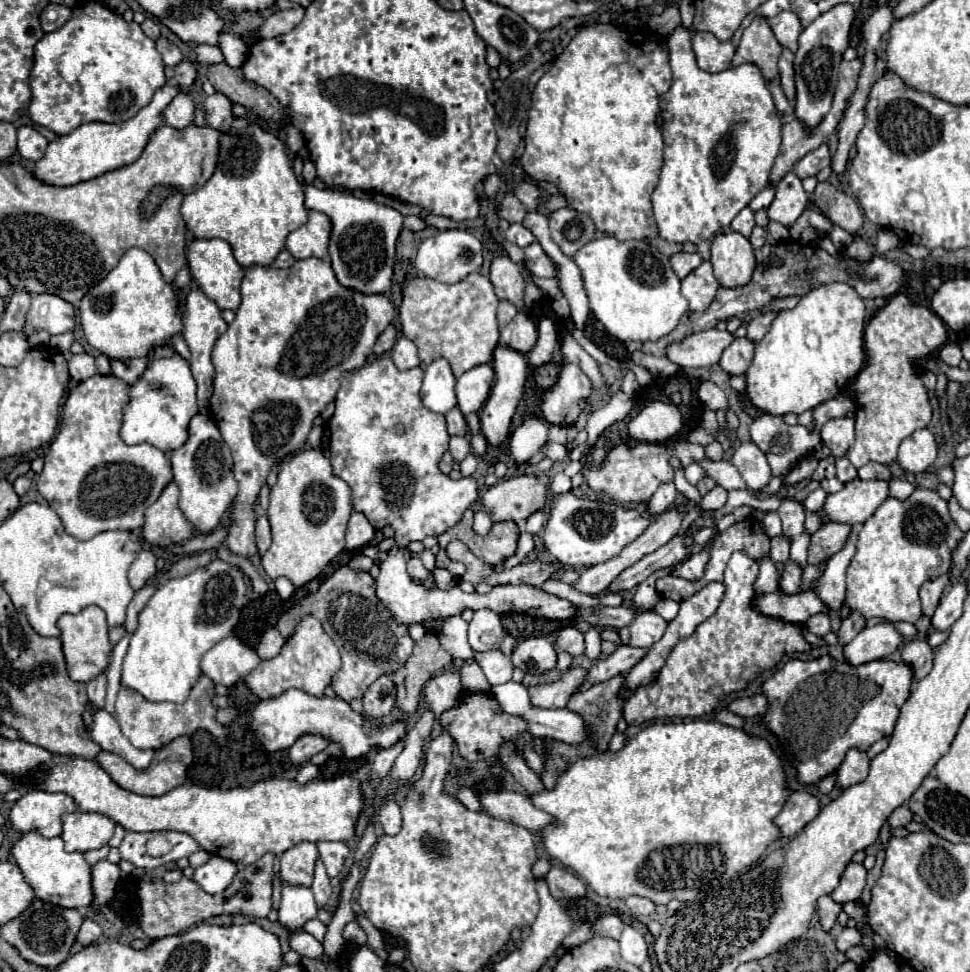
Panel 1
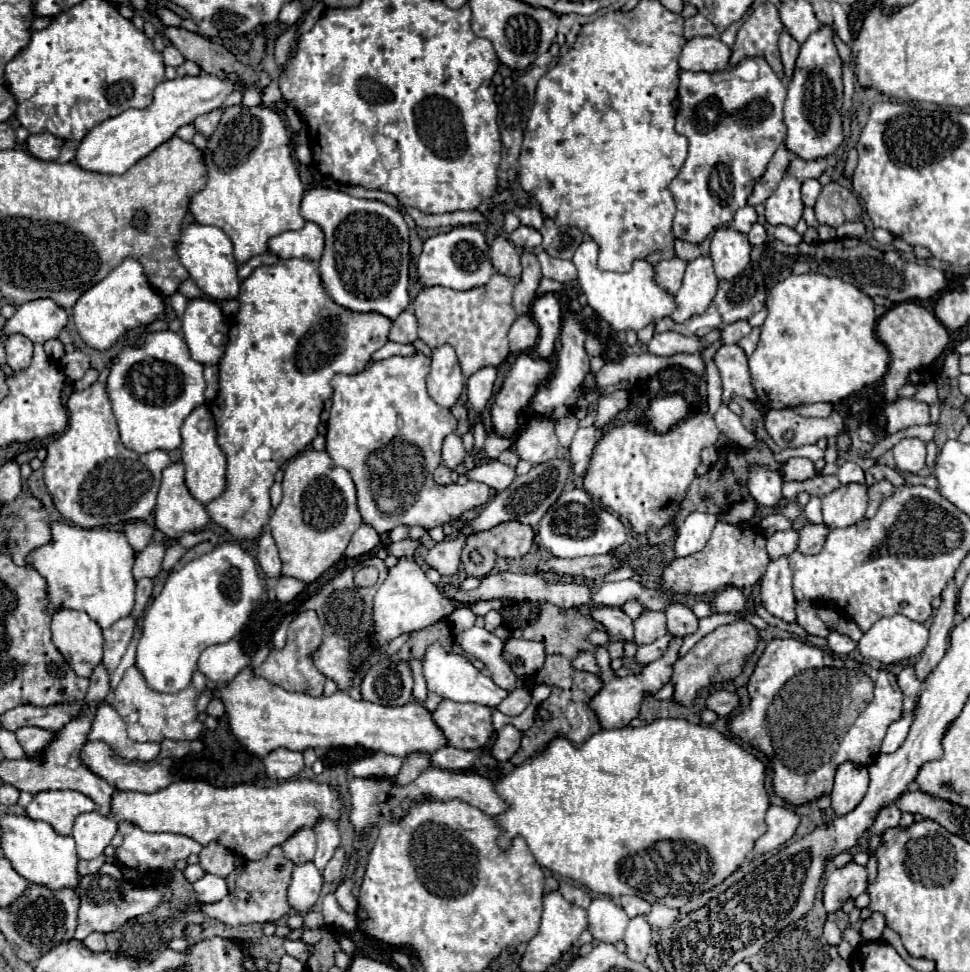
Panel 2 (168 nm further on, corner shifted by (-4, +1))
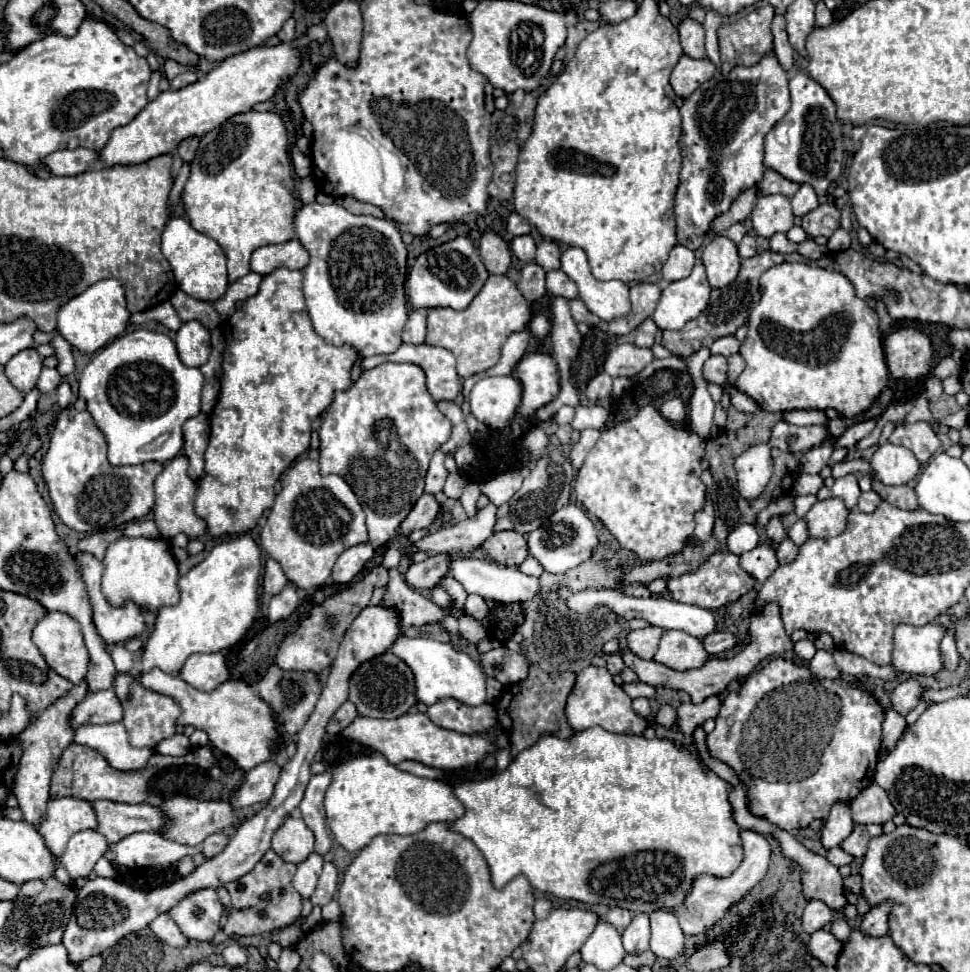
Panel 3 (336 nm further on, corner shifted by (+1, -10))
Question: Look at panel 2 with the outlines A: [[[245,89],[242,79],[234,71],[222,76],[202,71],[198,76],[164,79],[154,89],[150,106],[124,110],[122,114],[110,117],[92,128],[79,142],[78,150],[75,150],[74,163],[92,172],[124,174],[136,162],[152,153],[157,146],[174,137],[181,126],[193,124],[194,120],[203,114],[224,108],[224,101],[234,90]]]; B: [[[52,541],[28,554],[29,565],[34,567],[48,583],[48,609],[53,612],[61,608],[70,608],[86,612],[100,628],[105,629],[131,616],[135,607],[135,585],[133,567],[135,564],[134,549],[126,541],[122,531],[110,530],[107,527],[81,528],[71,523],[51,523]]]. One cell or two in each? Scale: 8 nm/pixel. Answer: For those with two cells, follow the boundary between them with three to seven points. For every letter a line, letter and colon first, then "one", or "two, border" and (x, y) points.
A: one
B: one

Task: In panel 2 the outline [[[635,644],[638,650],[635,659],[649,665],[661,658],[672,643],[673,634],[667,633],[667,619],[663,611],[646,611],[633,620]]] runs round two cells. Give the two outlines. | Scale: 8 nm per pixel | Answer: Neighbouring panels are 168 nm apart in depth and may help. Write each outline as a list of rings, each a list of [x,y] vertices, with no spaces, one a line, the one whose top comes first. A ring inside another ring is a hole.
[[[646,611],[637,620],[633,620],[635,644],[645,645],[667,634],[667,619],[663,611]]]
[[[667,633],[664,634],[664,636],[658,637],[657,640],[654,640],[654,642],[650,644],[638,645],[635,659],[638,663],[643,663],[644,665],[655,662],[665,654],[673,638],[673,634]]]

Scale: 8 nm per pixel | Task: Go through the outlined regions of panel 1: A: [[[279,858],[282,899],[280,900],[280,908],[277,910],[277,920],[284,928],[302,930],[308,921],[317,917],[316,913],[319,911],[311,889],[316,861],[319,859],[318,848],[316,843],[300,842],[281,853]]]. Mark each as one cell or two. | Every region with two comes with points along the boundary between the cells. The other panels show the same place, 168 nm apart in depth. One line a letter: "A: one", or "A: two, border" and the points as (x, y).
A: two, border (282, 883), (285, 881), (292, 885), (299, 884), (310, 887)

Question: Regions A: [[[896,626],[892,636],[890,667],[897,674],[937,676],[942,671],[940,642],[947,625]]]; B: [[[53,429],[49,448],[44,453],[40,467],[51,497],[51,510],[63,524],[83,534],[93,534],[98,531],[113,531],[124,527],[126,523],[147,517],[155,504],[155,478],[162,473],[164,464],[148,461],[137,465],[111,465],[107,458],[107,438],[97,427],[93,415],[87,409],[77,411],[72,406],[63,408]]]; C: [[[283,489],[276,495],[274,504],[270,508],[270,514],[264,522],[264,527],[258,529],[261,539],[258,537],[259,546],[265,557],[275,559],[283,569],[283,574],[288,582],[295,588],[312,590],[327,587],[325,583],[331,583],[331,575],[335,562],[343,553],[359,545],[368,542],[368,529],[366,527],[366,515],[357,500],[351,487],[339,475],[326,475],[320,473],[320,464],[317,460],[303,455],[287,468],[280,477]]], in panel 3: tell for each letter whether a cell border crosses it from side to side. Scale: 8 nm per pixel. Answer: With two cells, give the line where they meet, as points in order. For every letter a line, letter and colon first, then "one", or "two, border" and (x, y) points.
A: one
B: one
C: one

